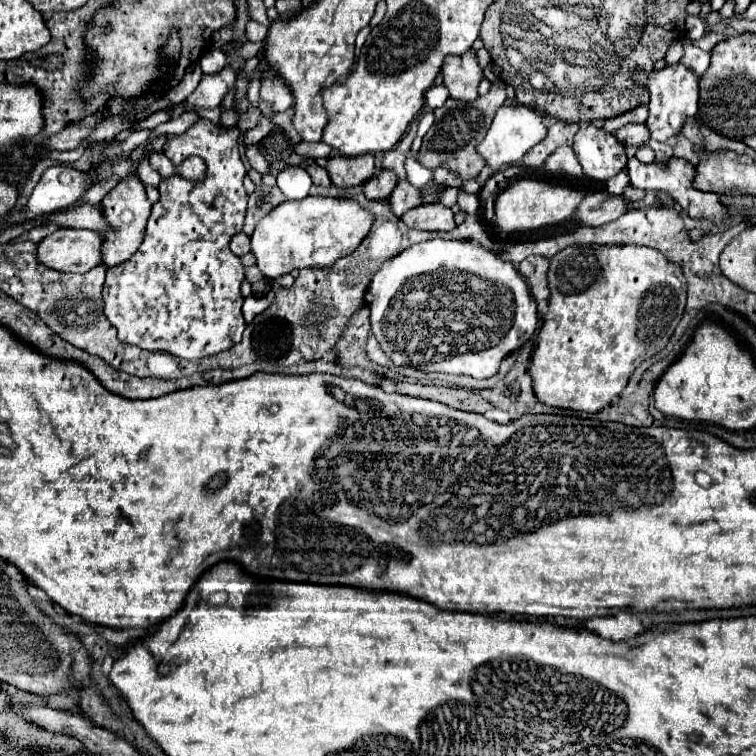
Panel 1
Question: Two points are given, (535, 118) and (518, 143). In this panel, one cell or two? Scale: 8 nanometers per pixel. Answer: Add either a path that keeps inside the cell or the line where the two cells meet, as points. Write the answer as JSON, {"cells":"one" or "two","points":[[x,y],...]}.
{"cells":"one","points":[[520,143]]}

